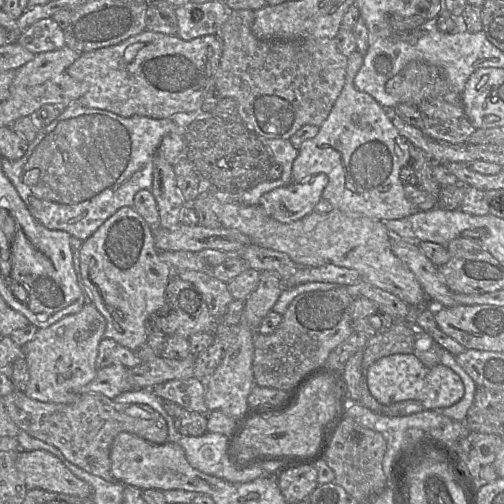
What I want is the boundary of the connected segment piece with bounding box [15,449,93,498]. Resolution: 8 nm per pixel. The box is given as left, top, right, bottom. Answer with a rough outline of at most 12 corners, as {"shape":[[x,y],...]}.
{"shape":[[19,450],[27,490],[91,498],[93,489],[45,450]]}

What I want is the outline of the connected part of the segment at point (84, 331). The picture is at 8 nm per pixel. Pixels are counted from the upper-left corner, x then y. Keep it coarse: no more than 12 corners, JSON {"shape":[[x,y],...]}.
{"shape":[[85,303],[24,347],[25,394],[71,403],[96,376],[106,319]]}

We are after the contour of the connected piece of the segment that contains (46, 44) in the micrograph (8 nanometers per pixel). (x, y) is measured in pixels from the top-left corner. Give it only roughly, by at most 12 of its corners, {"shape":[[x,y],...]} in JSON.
{"shape":[[40,19],[17,40],[36,54],[65,46],[63,29]]}

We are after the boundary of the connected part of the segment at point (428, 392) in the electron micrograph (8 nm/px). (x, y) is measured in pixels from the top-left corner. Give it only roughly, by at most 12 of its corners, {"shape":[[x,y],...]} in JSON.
{"shape":[[393,354],[368,368],[382,405],[417,400],[444,409],[464,384],[443,364]]}

